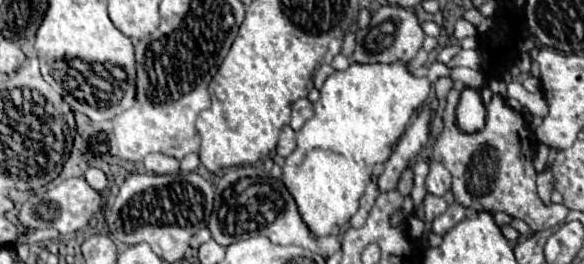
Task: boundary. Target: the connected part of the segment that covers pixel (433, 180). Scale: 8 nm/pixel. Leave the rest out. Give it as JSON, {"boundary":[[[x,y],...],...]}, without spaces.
{"boundary":[[[432,163],[430,165],[430,175],[426,179],[426,191],[438,197],[444,197],[452,187],[452,175],[442,163]]]}

